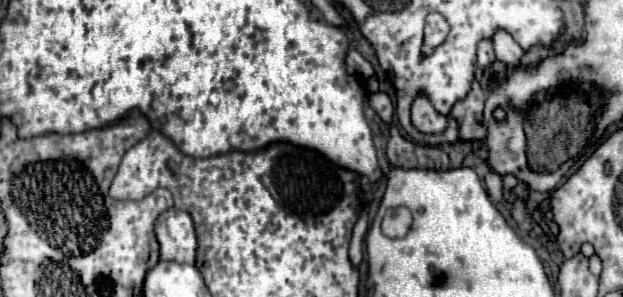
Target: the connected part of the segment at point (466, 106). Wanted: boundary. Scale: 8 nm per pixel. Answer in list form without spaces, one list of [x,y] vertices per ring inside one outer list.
[[[474,81],[470,95],[456,103],[454,117],[460,123],[460,141],[468,139],[486,139],[486,125],[484,125],[484,101],[486,95],[480,89],[480,83]]]

